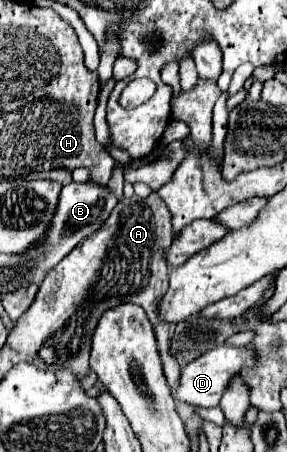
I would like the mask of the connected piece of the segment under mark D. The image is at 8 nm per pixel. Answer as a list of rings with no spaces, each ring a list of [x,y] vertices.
[[[250,344],[244,346],[218,346],[198,356],[194,362],[182,366],[180,386],[172,392],[176,402],[184,402],[190,406],[220,406],[222,394],[228,390],[230,382],[242,374],[244,368],[254,368],[258,364],[258,350]]]

